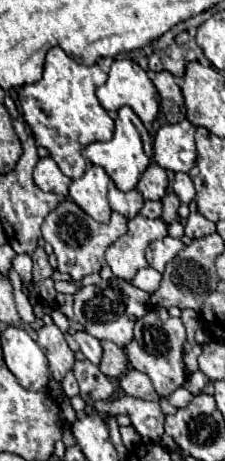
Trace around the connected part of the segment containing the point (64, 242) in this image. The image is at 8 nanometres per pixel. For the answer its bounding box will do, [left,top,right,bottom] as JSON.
[42,199,128,279]

